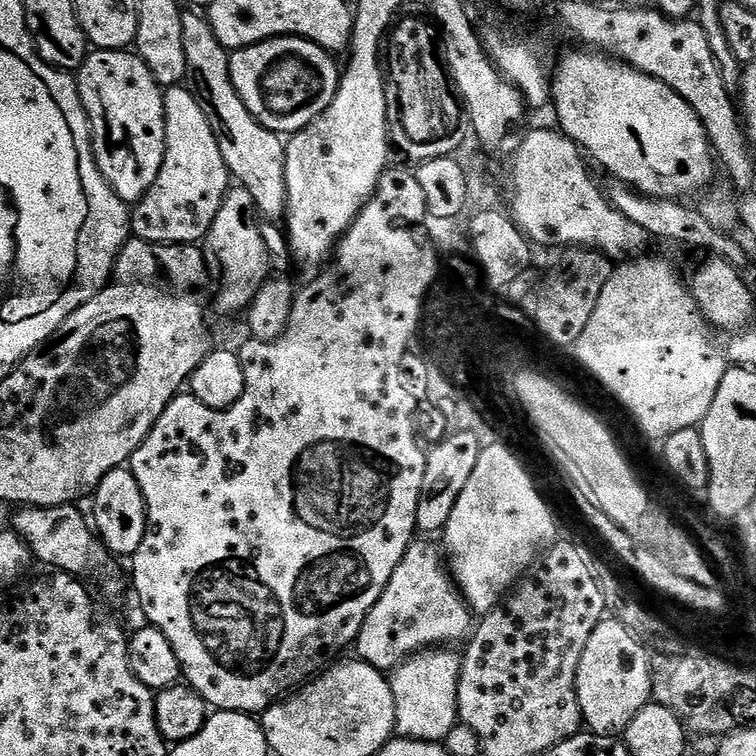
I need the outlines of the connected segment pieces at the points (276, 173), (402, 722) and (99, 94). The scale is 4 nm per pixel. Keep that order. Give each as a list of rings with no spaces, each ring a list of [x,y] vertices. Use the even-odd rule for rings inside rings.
[[[196,10],[184,12],[182,42],[186,49],[186,87],[188,91],[194,94],[198,106],[202,106],[202,114],[206,114],[206,118],[214,130],[218,150],[222,150],[222,158],[226,162],[231,179],[239,187],[245,188],[250,194],[250,198],[254,198],[256,211],[265,221],[283,221],[288,210],[285,141],[279,135],[273,134],[266,126],[258,123],[250,114],[246,102],[242,102],[230,74],[229,49],[224,48],[222,42],[218,42],[218,34],[214,34],[207,15]]]
[[[425,650],[391,669],[396,736],[415,740],[443,740],[458,722],[458,682],[461,657],[452,650]]]
[[[92,50],[75,73],[80,101],[92,130],[92,153],[104,180],[125,204],[135,205],[154,186],[164,161],[166,126],[164,125],[164,92],[150,74],[146,62],[132,50]]]

